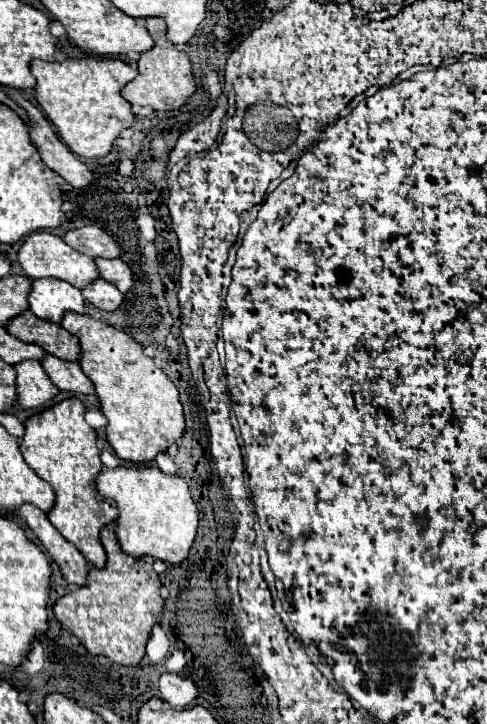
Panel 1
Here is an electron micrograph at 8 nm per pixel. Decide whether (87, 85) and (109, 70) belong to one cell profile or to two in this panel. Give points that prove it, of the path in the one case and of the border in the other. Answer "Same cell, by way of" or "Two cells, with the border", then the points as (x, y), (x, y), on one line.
Same cell, by way of (98, 74)

